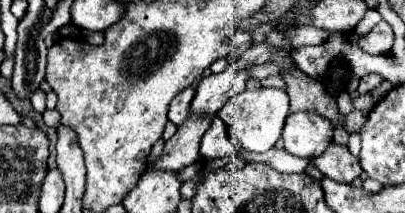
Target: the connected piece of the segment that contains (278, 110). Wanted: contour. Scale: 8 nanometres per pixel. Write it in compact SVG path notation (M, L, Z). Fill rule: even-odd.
M258 88L258 90L244 90L242 94L234 96L230 102L222 106L218 116L228 124L232 138L246 150L252 152L268 152L282 134L284 120L288 116L288 94L278 88Z

